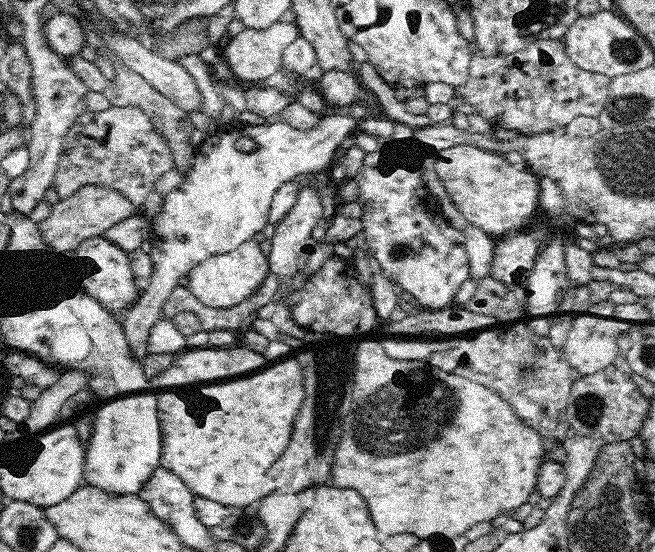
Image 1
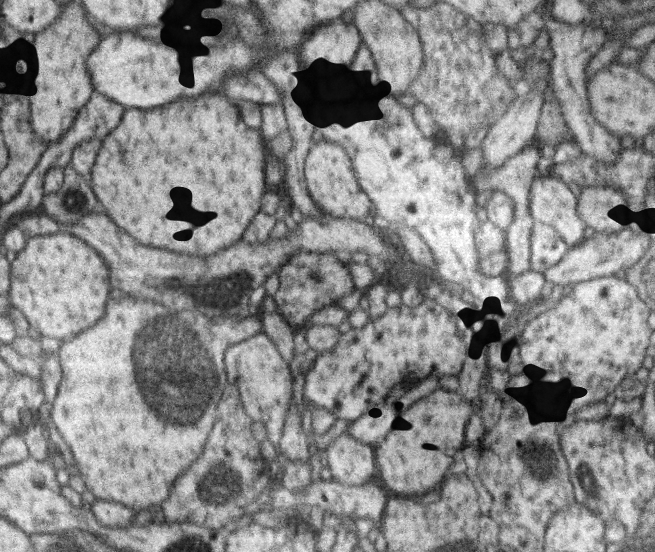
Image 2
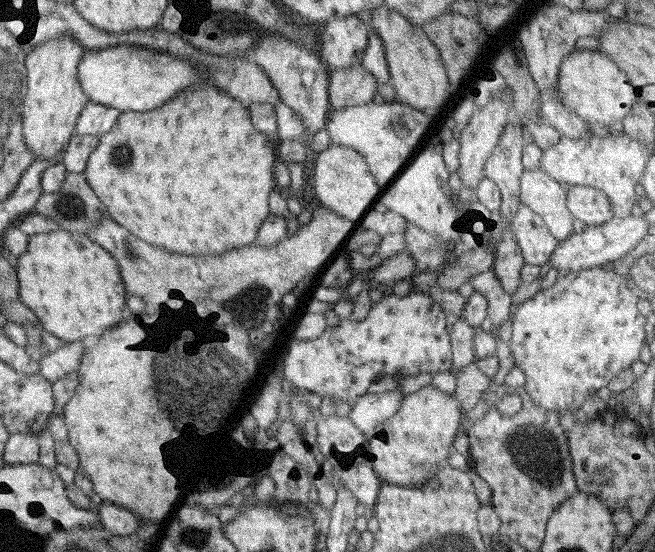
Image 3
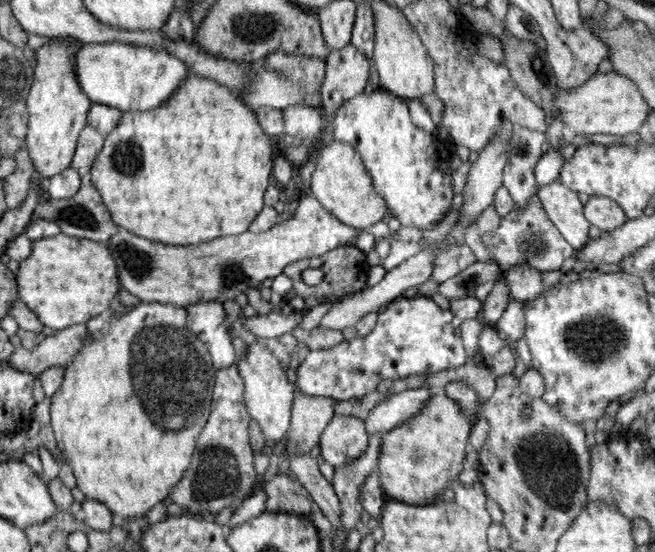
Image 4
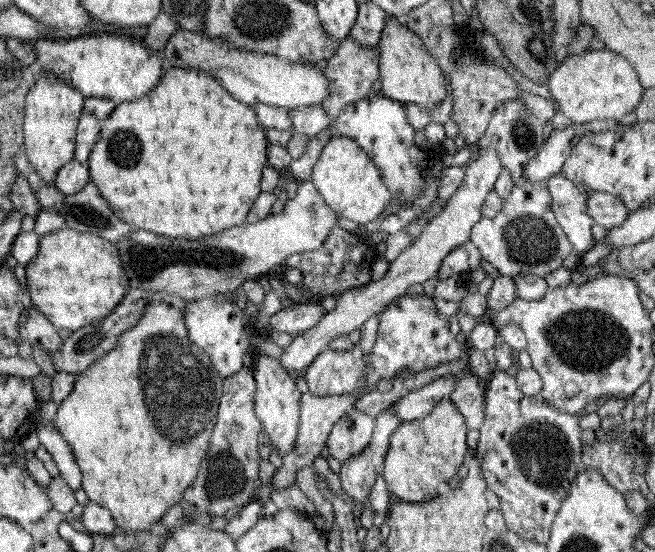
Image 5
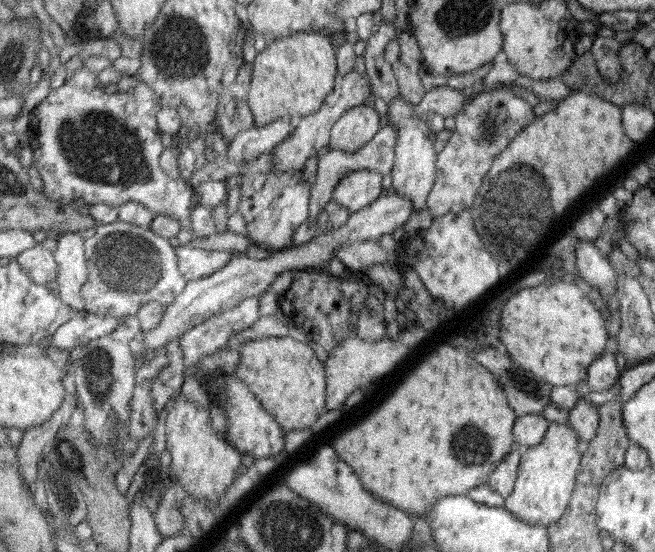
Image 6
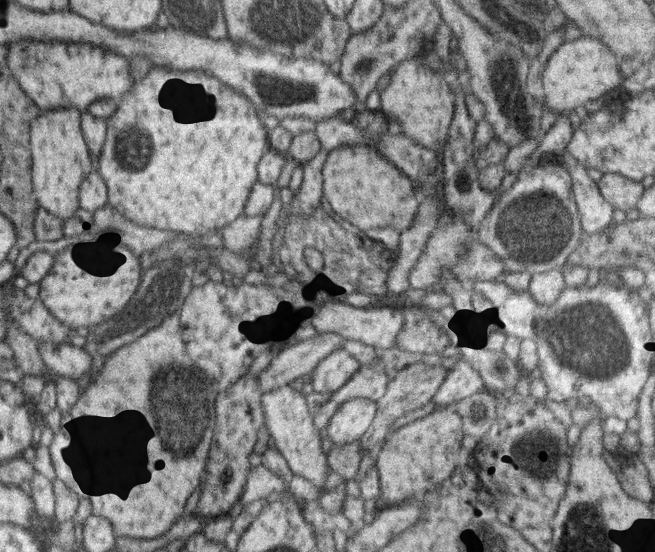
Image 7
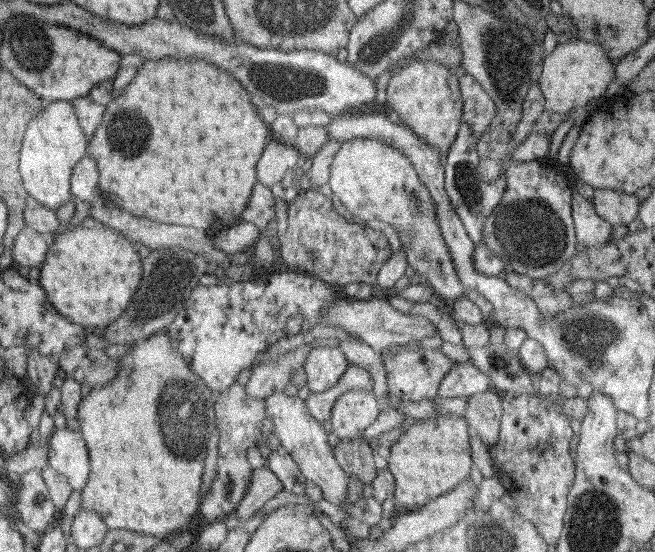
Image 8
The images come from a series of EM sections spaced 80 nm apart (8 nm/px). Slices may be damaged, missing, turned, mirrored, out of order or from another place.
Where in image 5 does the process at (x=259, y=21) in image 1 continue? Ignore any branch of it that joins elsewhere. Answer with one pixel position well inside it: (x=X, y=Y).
(x=608, y=211)

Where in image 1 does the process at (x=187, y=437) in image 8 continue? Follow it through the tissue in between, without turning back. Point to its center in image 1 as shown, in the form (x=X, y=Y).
(x=432, y=453)

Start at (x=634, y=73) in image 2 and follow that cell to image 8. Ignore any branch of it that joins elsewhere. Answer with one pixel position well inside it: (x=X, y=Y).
(x=576, y=73)

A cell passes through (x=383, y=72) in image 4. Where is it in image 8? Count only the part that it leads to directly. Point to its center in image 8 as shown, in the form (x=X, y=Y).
(x=427, y=98)

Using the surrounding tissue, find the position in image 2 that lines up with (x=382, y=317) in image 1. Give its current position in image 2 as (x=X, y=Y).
(x=296, y=336)

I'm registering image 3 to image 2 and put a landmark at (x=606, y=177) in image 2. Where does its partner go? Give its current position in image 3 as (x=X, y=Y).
(x=589, y=173)

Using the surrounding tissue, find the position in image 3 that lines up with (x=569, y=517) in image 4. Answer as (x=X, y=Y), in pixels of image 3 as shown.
(x=558, y=496)

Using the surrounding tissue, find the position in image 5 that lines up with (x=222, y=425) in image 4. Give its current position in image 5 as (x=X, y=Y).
(x=229, y=430)

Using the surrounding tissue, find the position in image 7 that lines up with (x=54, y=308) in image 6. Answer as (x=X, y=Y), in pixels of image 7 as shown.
(x=584, y=156)

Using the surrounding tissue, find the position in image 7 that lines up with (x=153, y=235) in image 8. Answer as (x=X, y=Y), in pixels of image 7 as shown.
(x=158, y=239)

